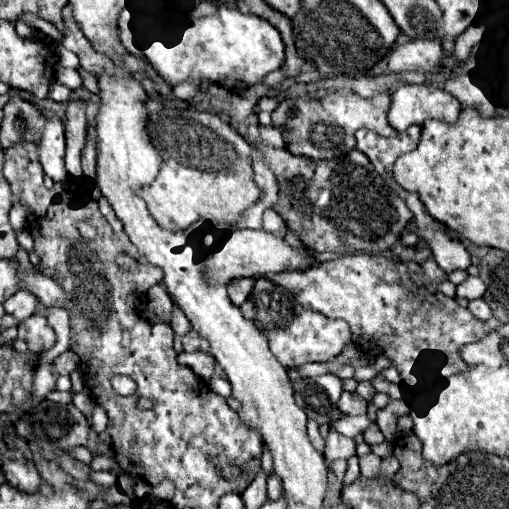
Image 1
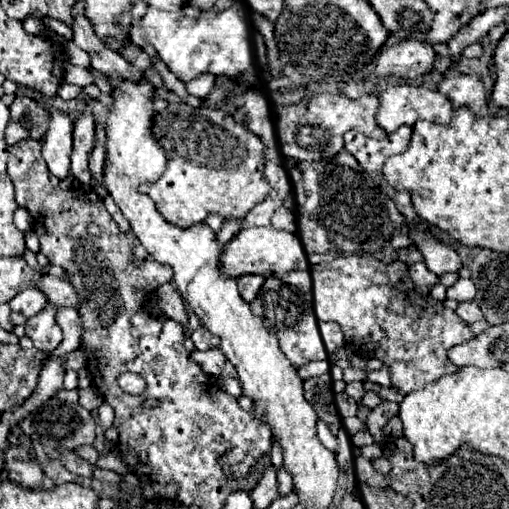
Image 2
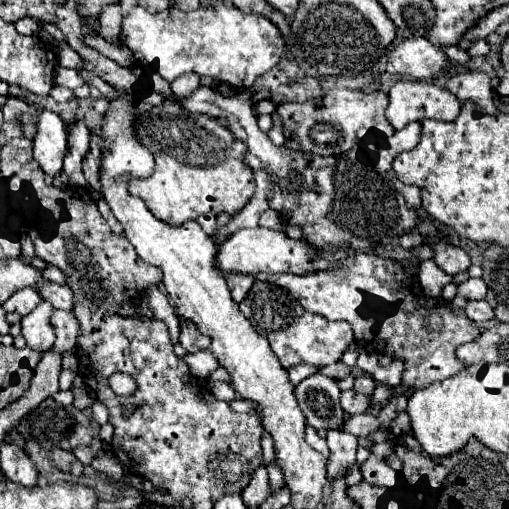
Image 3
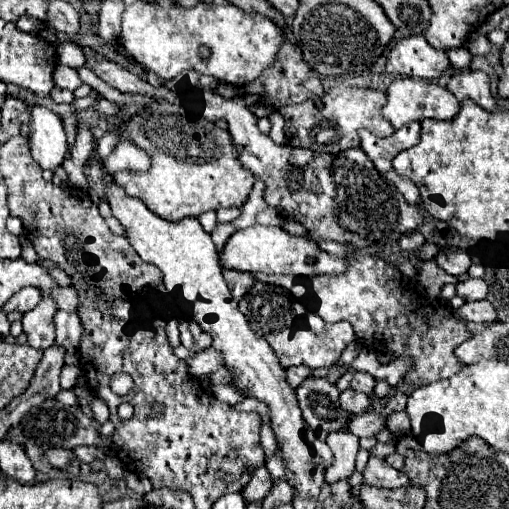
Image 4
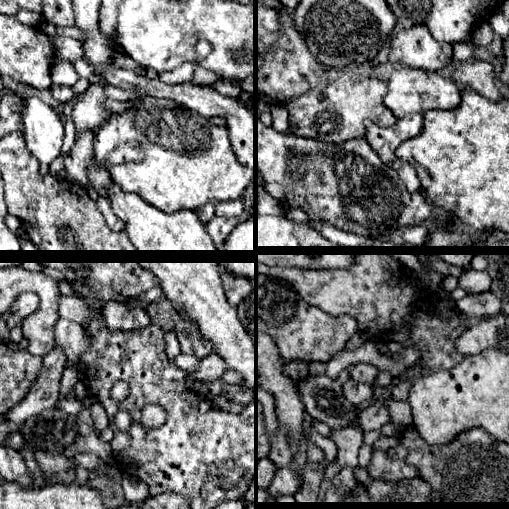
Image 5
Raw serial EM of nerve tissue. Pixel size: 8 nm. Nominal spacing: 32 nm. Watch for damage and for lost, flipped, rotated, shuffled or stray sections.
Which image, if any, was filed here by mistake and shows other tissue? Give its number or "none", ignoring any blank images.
none

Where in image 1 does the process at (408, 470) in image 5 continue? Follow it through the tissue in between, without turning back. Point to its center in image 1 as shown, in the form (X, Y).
(371, 465)

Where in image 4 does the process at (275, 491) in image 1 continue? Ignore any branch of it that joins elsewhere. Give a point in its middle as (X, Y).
(276, 464)

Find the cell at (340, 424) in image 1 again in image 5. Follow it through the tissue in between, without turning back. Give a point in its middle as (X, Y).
(373, 418)

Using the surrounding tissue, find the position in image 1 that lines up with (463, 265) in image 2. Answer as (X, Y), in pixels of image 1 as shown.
(473, 263)

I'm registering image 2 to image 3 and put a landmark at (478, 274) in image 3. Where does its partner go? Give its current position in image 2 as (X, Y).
(468, 276)

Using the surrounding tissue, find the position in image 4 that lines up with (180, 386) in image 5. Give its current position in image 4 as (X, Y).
(181, 378)

